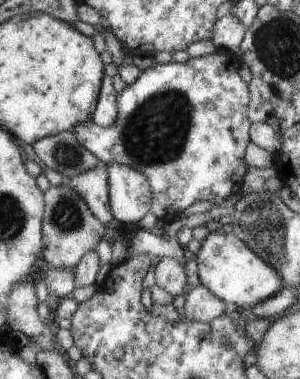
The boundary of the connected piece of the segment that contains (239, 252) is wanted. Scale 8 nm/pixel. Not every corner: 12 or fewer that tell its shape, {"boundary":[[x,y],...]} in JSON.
{"boundary":[[208,233],[200,286],[250,309],[282,276],[233,233]]}

